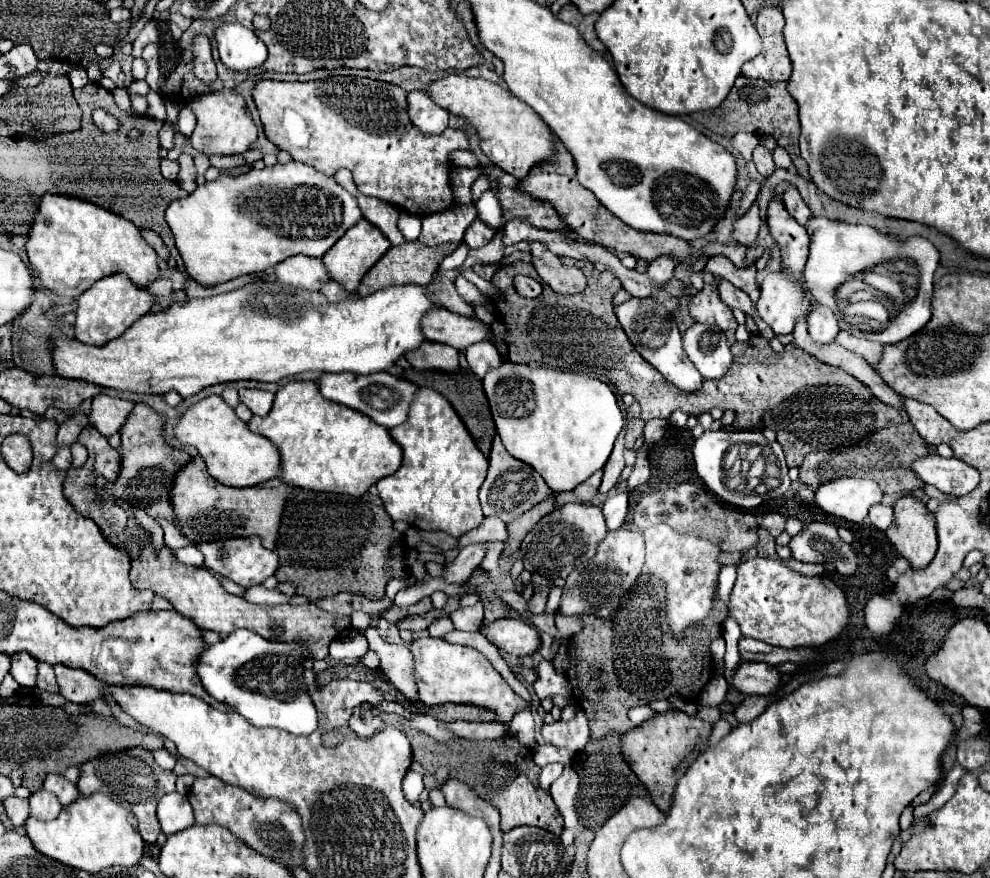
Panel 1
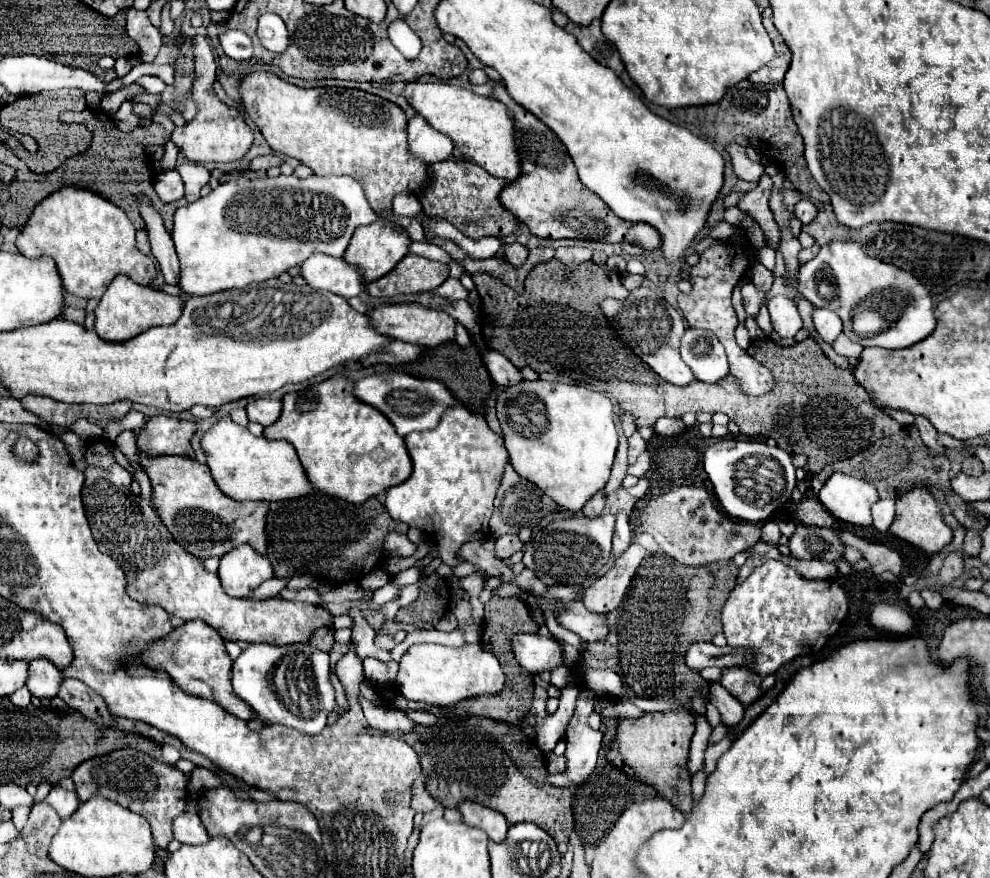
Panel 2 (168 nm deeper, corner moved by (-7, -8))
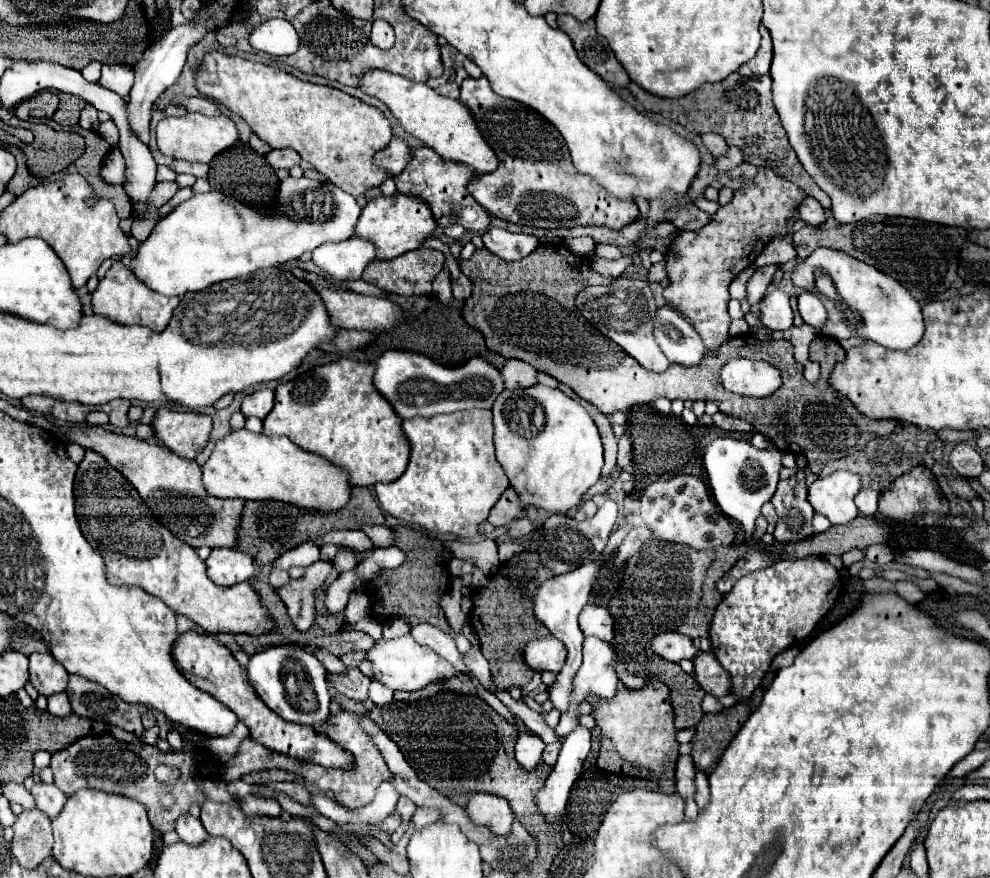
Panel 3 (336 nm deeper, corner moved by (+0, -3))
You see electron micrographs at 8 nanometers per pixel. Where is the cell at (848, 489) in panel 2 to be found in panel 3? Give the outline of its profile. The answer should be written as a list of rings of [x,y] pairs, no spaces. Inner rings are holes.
[[[836,470],[826,478],[818,478],[808,488],[808,500],[814,512],[826,516],[832,524],[848,524],[858,516],[854,496],[860,490],[860,476]]]

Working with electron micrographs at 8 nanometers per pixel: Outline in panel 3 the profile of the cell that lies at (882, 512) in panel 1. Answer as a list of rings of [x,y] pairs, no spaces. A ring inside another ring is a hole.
[[[862,488],[862,490],[856,494],[854,502],[856,502],[860,514],[864,514],[864,516],[874,516],[874,514],[878,512],[878,498],[880,498],[880,492],[870,490],[870,488]]]

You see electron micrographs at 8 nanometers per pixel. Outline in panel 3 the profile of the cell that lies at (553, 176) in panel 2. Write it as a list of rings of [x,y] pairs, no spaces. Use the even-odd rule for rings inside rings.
[[[484,76],[462,82],[460,102],[468,106],[480,134],[500,160],[496,172],[476,174],[468,182],[468,192],[496,218],[534,228],[608,226],[614,230],[638,218],[636,202],[616,200],[598,180],[576,172],[564,138],[542,114],[498,96]]]

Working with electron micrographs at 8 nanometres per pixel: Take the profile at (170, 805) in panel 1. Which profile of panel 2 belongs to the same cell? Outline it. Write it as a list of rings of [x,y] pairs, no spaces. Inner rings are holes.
[[[185,811],[179,817],[175,817],[173,835],[179,843],[187,843],[187,845],[203,845],[209,841],[209,835],[207,835],[199,815],[191,813],[191,811]]]

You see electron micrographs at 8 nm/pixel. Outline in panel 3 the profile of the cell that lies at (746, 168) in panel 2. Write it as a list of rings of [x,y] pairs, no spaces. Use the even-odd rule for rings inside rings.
[[[704,134],[702,136],[702,142],[704,142],[704,146],[710,150],[710,154],[712,156],[722,156],[722,154],[726,154],[726,150],[728,150],[728,144],[726,144],[726,140],[722,140],[722,136],[718,136],[718,134]]]

